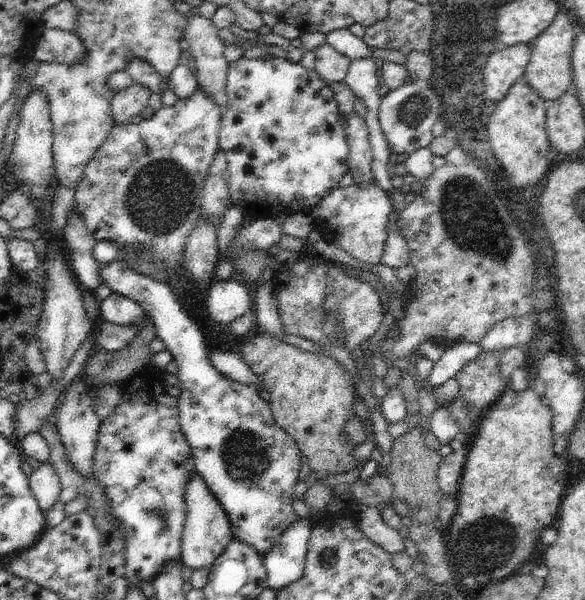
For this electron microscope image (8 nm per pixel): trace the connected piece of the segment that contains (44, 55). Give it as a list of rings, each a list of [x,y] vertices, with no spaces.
[[[44,30],[44,34],[34,42],[32,58],[40,64],[82,64],[88,56],[84,42],[64,30]]]

